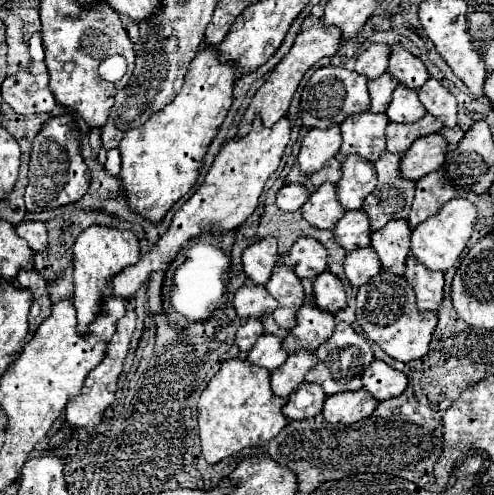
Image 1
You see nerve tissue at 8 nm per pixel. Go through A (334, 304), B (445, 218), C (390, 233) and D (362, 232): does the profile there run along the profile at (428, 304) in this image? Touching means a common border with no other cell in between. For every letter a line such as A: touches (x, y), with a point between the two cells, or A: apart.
A: apart
B: touches (424, 265)
C: touches (405, 264)
D: apart

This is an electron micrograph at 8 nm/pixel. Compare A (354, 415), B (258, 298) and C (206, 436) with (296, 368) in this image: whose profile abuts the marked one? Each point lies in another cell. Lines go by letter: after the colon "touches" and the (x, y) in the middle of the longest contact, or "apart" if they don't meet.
A: apart
B: apart
C: touches (272, 389)

